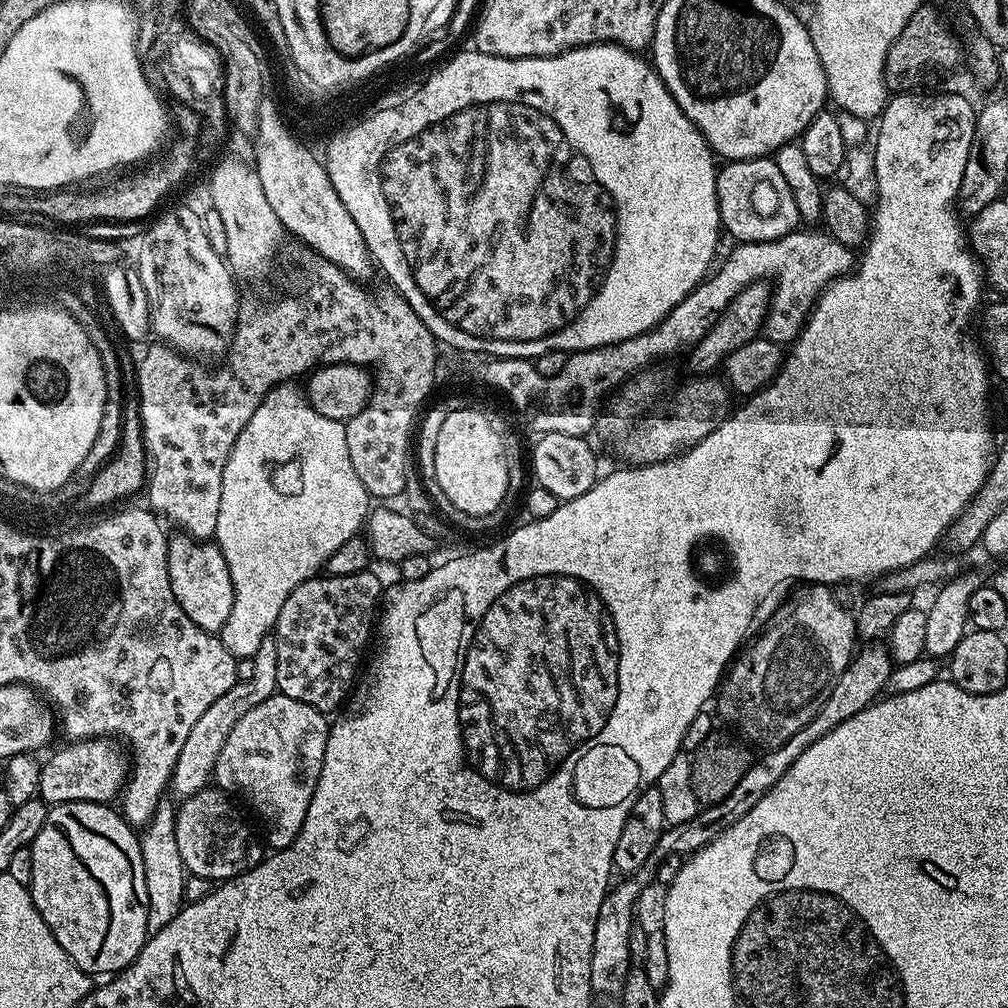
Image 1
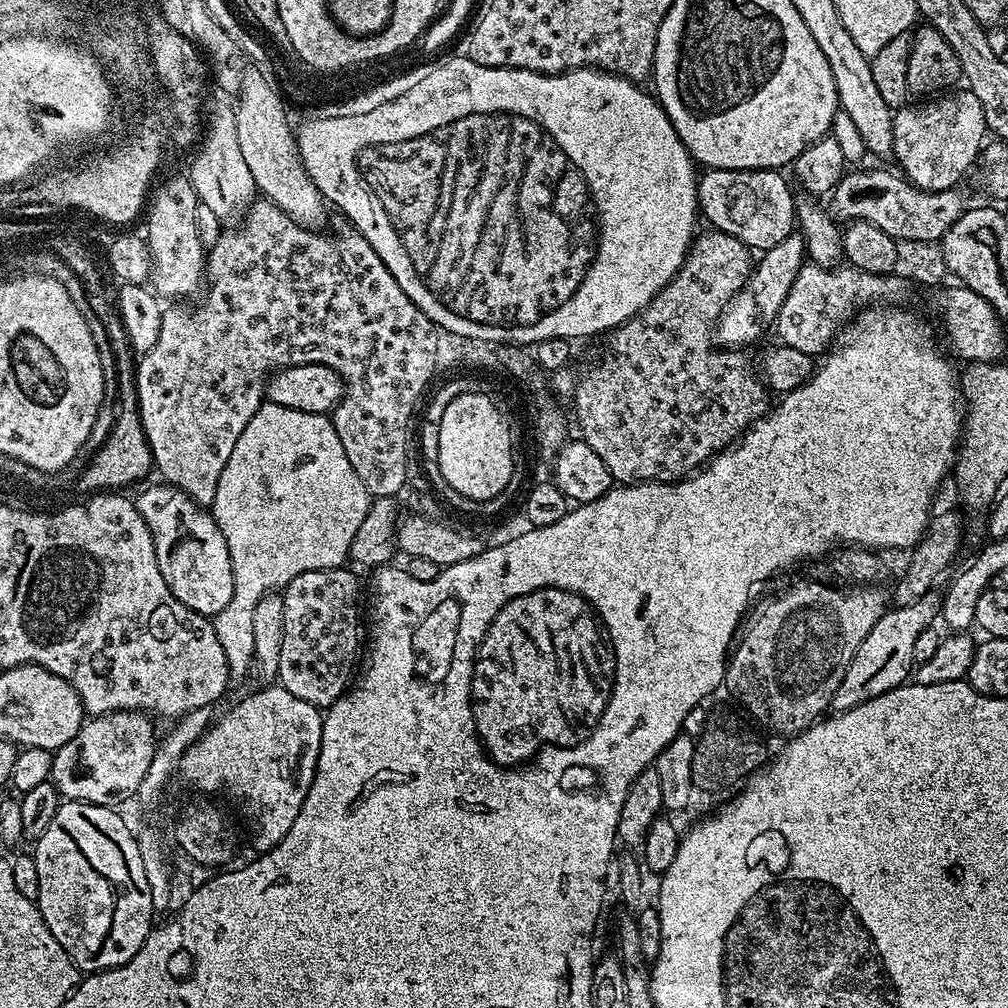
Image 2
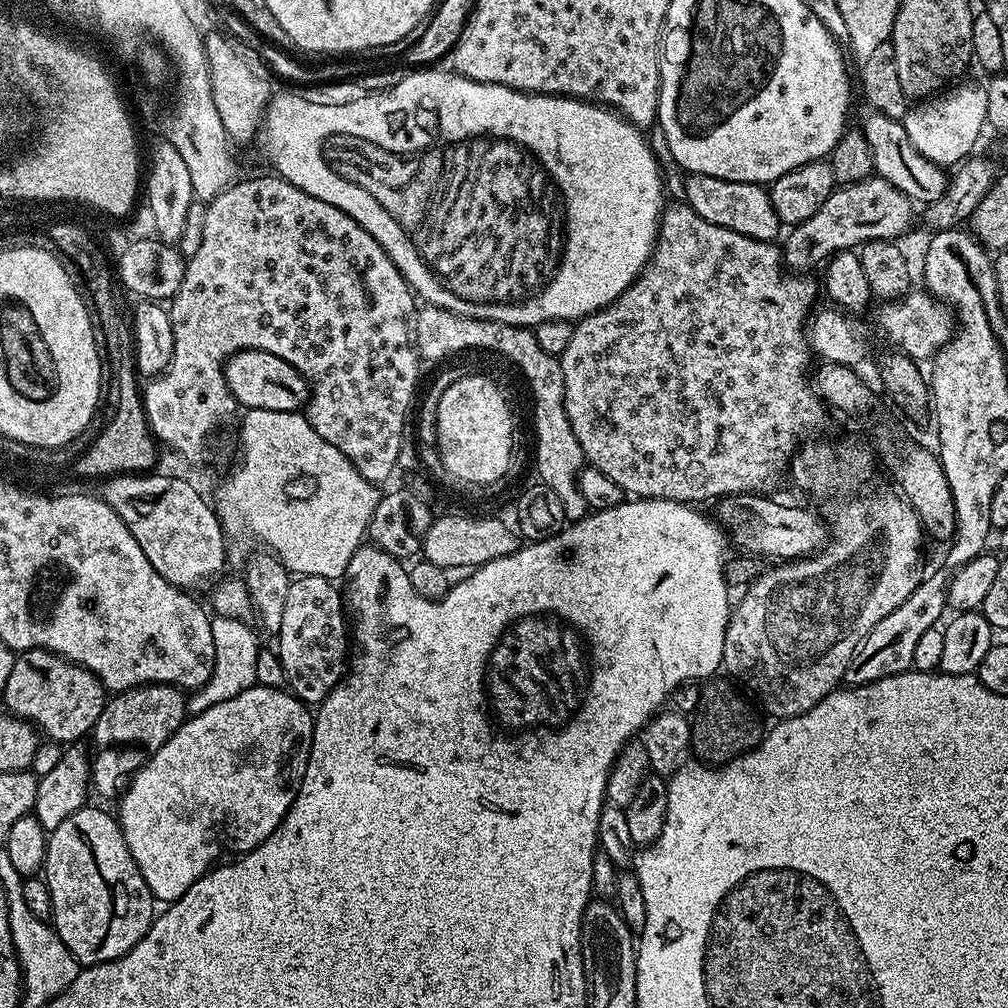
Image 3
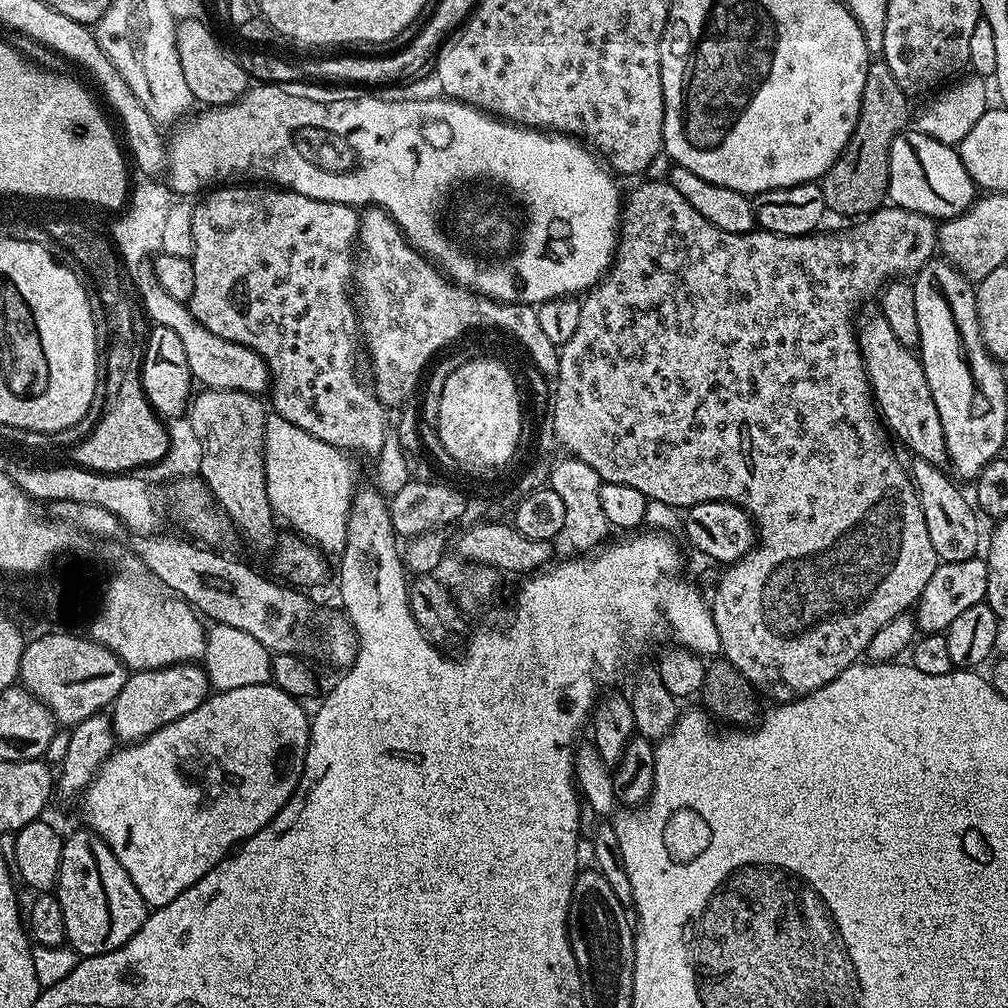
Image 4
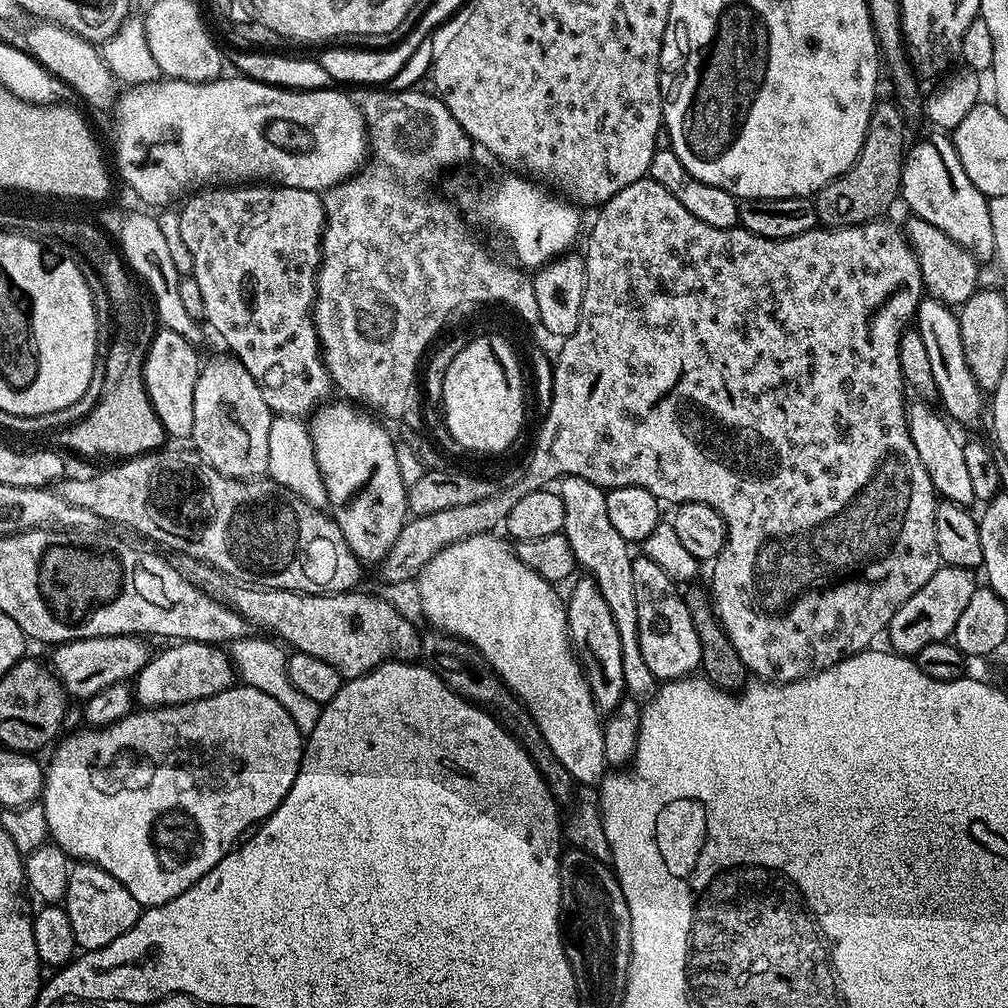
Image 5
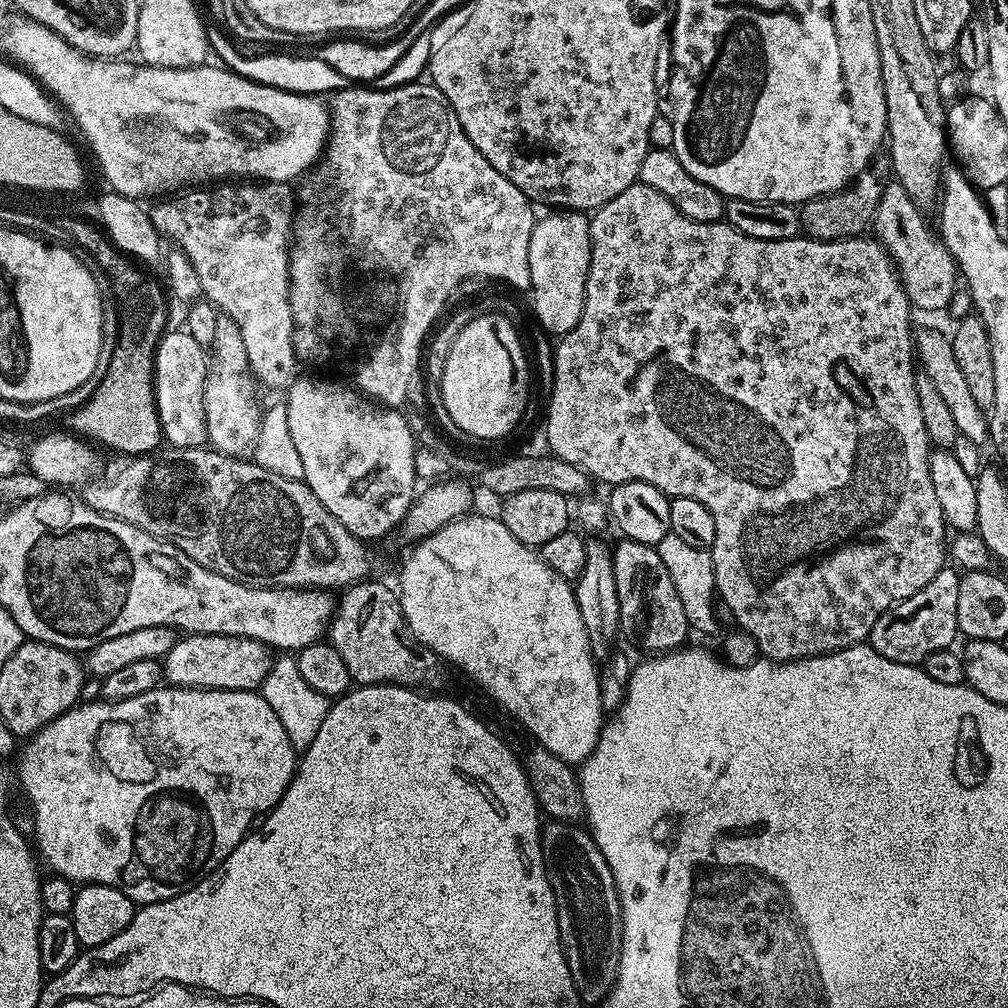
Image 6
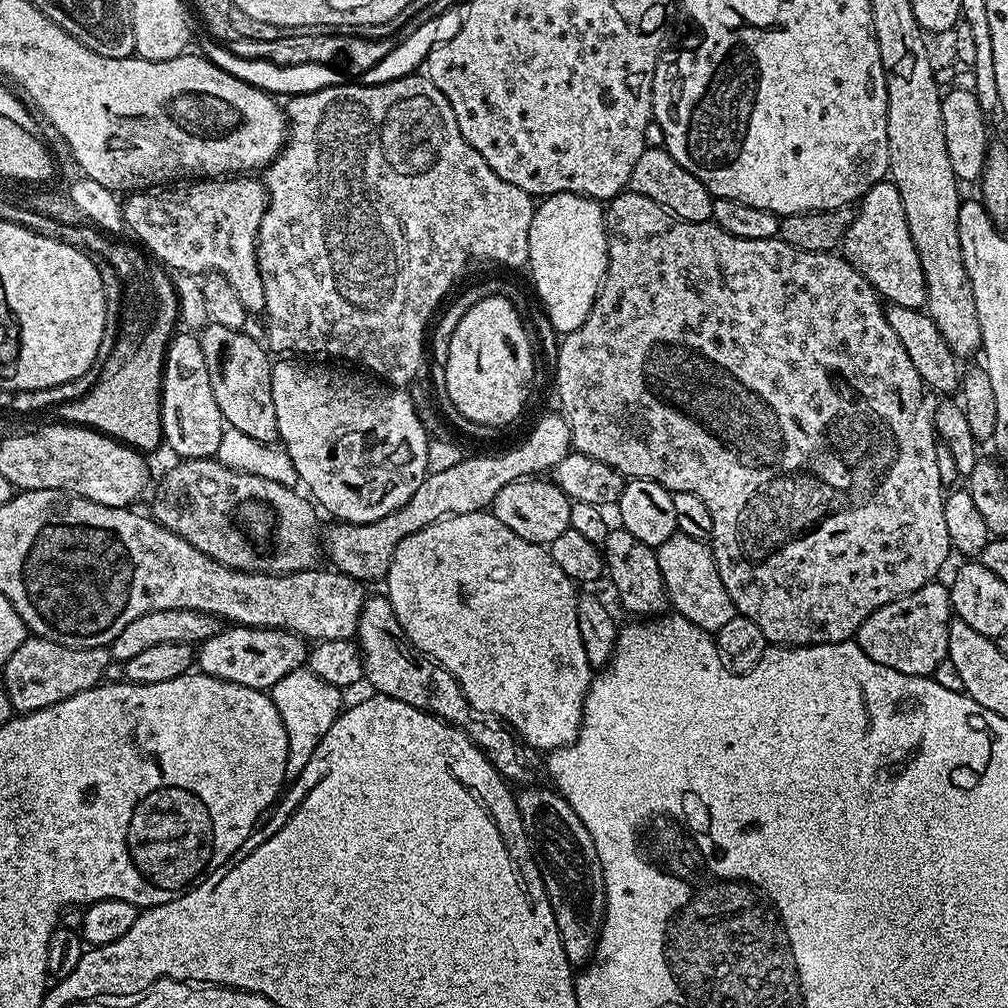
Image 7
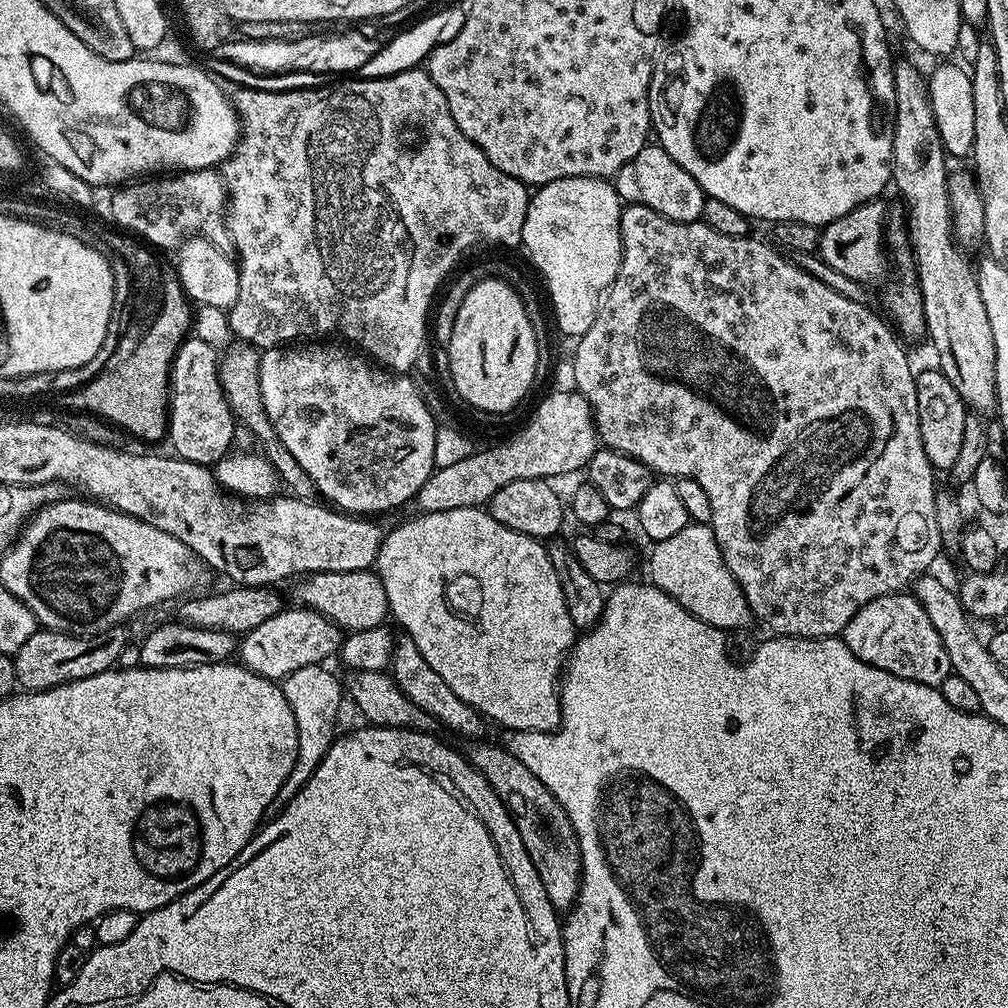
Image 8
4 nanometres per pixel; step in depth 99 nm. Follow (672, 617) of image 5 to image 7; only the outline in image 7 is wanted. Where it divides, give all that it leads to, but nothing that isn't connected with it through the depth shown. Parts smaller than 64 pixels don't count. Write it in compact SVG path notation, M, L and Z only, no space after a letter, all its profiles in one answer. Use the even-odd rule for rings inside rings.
M616 526L609 531L608 537L604 539L602 555L606 565L607 579L612 579L621 606L626 611L633 612L636 615L633 617L656 618L669 607L668 591L664 585L662 570L658 570L655 547L640 542L624 527Z

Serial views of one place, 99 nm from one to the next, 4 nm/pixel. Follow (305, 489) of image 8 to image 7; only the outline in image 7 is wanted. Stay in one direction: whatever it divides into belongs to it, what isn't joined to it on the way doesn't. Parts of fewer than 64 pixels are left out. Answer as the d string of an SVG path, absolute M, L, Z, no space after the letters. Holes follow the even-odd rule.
M212 321L200 330L198 335L203 357L206 358L210 386L229 427L263 444L276 444L280 431L273 398L273 361L268 358L267 349L246 333Z

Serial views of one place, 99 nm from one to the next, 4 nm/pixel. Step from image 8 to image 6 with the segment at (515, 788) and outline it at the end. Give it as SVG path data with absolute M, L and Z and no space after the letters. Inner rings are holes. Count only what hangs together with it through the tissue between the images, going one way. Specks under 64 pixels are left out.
M549 819L547 823L540 832L538 851L547 887L552 890L564 960L570 966L581 1001L596 1006L608 996L620 969L624 923L614 874L610 874L610 866L606 866L606 858L602 858L598 846L592 841L591 832L576 822Z

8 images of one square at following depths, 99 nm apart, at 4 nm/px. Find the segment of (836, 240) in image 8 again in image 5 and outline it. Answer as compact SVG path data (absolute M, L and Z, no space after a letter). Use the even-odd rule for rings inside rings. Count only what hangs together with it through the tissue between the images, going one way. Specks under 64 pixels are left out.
M909 215L907 219L908 221L902 224L902 231L907 236L909 244L912 245L912 252L918 258L918 266L924 279L927 295L942 300L949 306L965 304L978 290L979 284L976 283L980 280L980 268L976 265L979 264L977 257L964 249L958 242L954 242L954 238L950 238L945 232L938 230L938 226L930 226L930 222L926 222L914 215Z

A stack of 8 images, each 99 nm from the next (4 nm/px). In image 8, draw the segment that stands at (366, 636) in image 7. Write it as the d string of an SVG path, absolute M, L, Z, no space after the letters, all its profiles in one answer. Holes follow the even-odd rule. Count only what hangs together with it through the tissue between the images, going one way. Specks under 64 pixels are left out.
M407 634L401 635L395 641L390 676L402 690L402 694L406 694L406 698L410 698L410 702L414 702L416 708L421 708L423 712L431 716L437 725L445 724L450 731L457 732L460 736L483 734L484 724L486 725L485 717L466 702L462 702L458 694L454 694L454 690L450 690L446 682L442 682L442 677L432 669L430 662L426 662L426 658L422 658L418 646L414 646L414 642Z

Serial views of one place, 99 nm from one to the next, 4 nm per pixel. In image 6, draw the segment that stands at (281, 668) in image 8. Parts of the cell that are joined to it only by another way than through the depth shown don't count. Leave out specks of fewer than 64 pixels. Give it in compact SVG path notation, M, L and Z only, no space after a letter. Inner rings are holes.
M185 635L162 661L162 676L177 688L217 688L227 692L250 692L259 689L272 668L274 656L268 645L241 636Z

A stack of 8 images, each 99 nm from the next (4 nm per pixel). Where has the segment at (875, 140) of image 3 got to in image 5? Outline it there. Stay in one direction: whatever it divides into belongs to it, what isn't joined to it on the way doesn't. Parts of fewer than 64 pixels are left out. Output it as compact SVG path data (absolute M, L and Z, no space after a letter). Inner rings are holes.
M932 134L925 140L907 149L904 158L904 169L900 175L900 196L908 203L911 215L930 222L930 226L938 226L954 242L977 258L991 257L995 250L994 233L991 230L989 197L984 196L966 178L966 170L962 170L962 162L956 153L951 139L944 134Z

